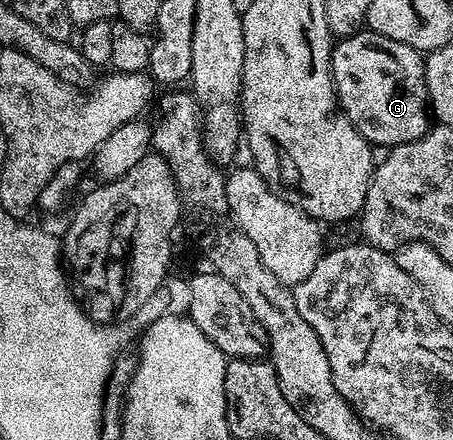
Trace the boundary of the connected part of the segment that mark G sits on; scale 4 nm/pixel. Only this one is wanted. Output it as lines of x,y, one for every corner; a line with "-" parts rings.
368,30
338,39
331,48
335,100
370,145
415,142
431,127
422,53

